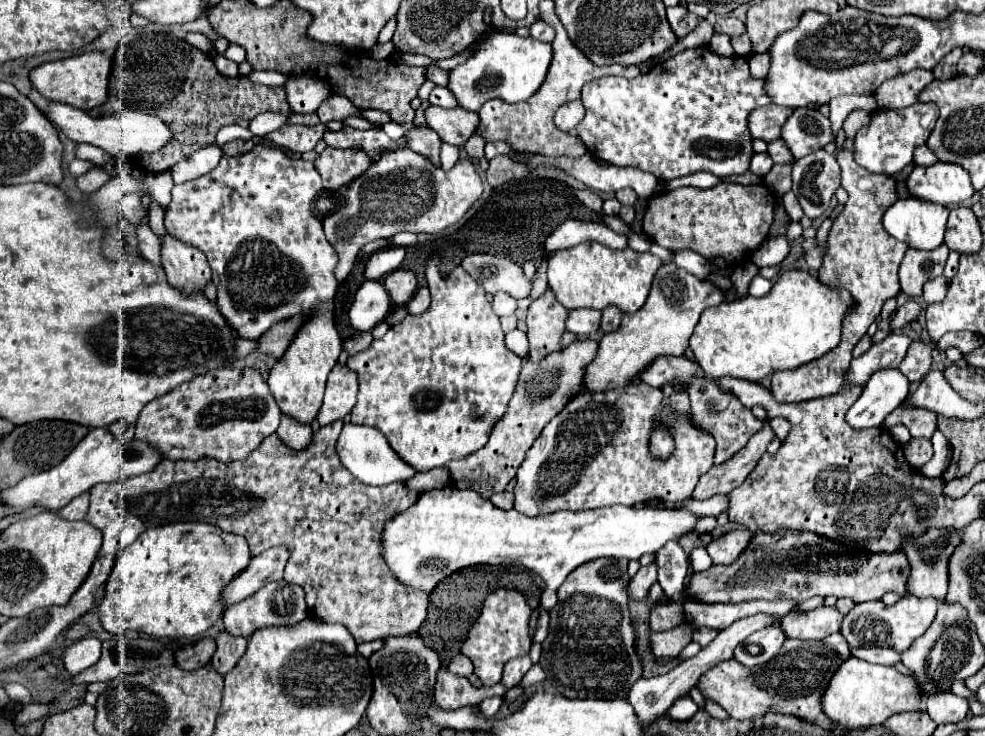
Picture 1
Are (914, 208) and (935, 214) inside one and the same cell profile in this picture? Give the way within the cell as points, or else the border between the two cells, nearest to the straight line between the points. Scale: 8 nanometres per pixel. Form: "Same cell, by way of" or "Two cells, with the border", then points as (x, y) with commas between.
Same cell, by way of (925, 213)

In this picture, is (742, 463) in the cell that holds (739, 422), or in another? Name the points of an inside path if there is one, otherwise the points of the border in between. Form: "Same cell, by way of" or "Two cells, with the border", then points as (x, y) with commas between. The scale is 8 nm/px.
Two cells, with the border (715, 464), (725, 463), (728, 459), (733, 458), (738, 451), (741, 451), (749, 443), (750, 437), (761, 431), (768, 423)

